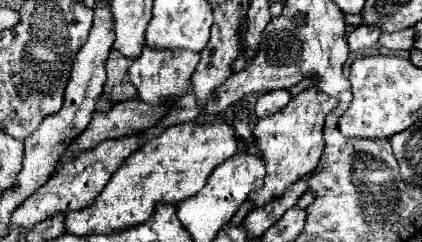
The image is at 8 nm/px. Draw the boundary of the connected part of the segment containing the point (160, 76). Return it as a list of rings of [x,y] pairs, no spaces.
[[[142,49],[142,55],[128,69],[132,83],[138,87],[138,97],[146,103],[158,103],[160,97],[182,97],[190,89],[190,77],[200,61],[200,55],[194,51],[156,51]]]

